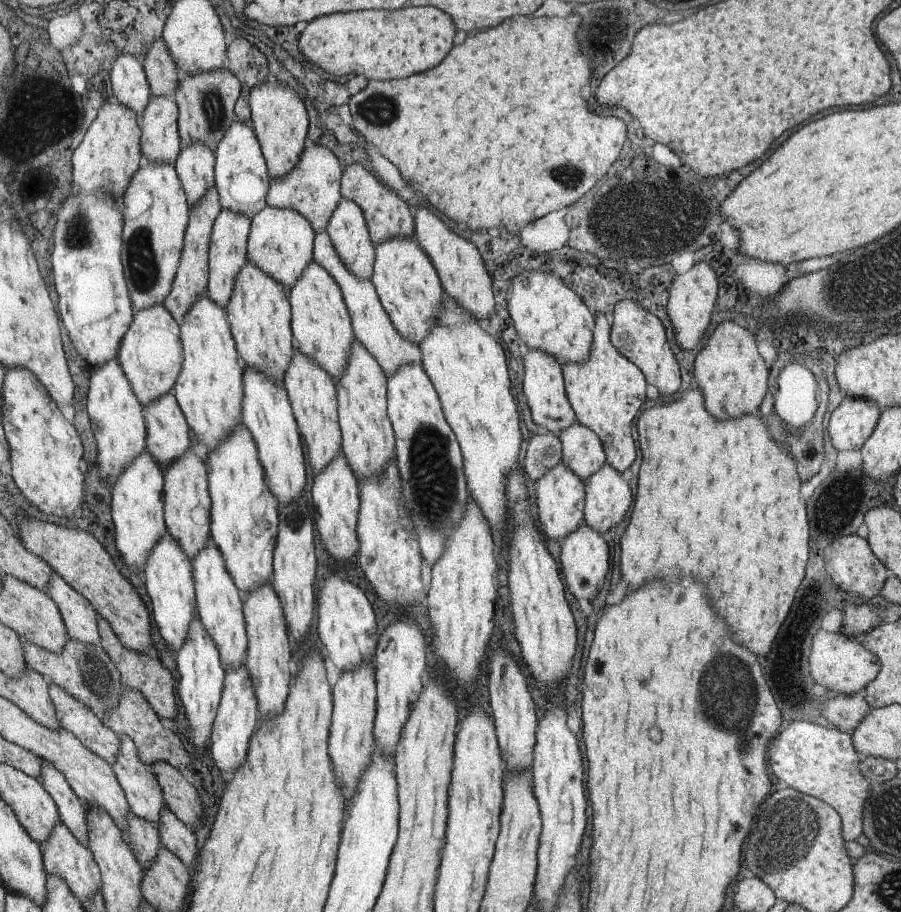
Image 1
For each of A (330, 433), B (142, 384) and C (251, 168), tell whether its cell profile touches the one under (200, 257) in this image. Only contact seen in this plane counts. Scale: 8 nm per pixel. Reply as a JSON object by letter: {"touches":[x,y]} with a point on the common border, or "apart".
{"A":"apart","B":{"touches":[169,314]},"C":{"touches":[218,196]}}

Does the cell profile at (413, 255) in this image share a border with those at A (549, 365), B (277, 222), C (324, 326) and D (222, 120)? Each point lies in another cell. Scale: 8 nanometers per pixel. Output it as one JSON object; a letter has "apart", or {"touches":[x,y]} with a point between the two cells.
{"A":"apart","B":"apart","C":"apart","D":"apart"}

